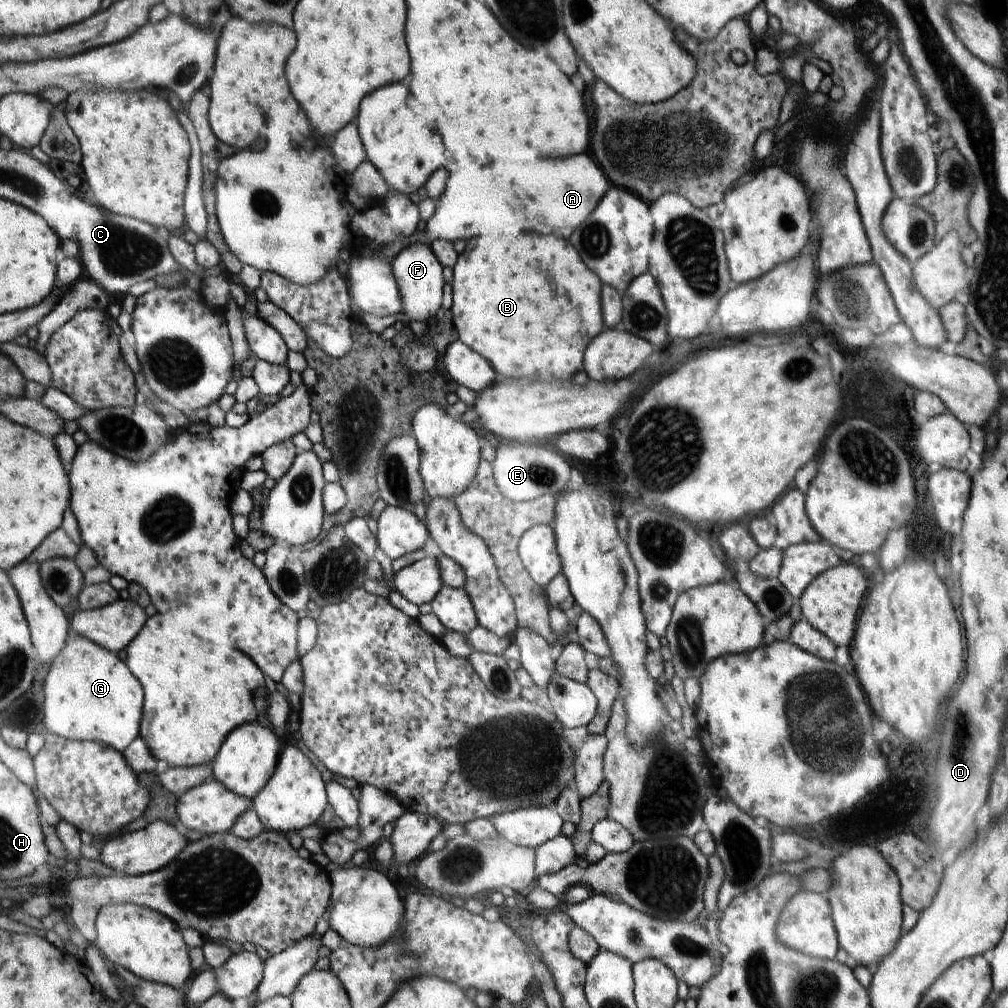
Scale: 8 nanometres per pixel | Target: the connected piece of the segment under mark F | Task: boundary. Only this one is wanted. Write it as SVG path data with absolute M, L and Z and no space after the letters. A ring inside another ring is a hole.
M414 243L404 247L390 262L393 275L397 279L398 288L401 291L401 312L399 318L404 326L409 325L413 320L421 323L428 323L429 318L436 315L442 304L442 263L433 252L430 245Z

